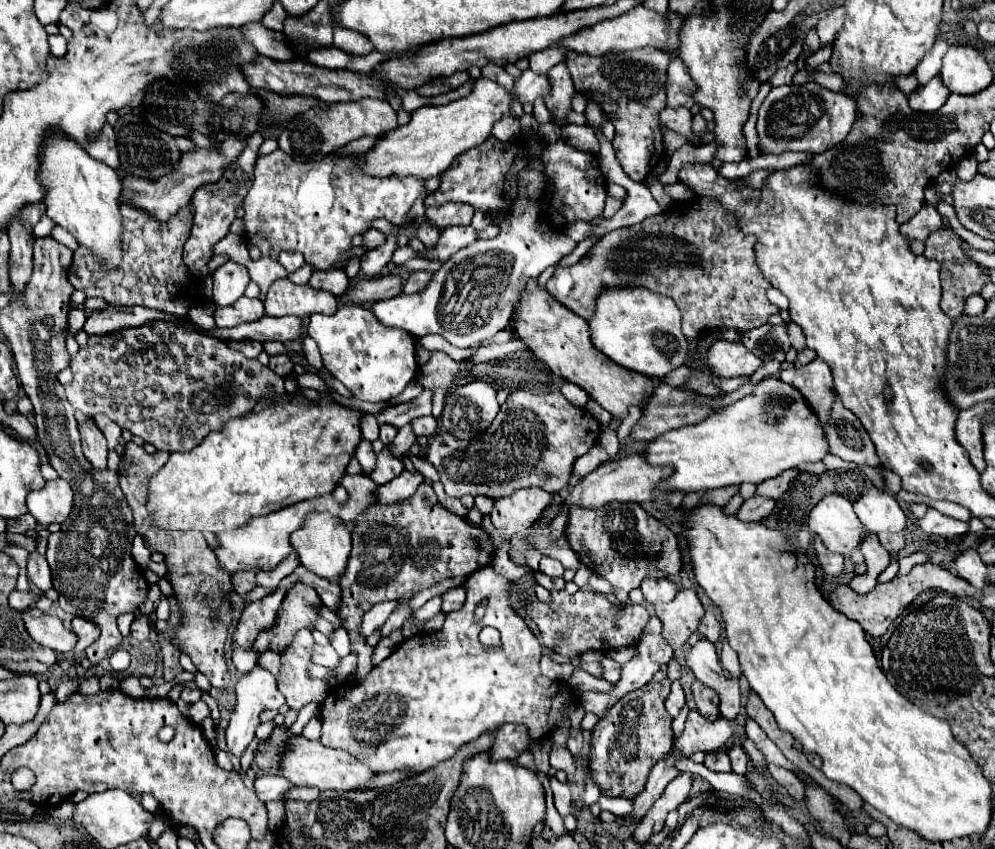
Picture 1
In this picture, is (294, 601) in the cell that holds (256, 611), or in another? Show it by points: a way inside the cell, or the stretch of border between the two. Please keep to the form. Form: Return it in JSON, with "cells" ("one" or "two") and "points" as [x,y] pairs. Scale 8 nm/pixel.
{"cells":"two","points":[[252,651],[253,642],[257,639],[259,632],[262,629],[270,628],[275,623],[277,610],[281,607],[286,593]]}

